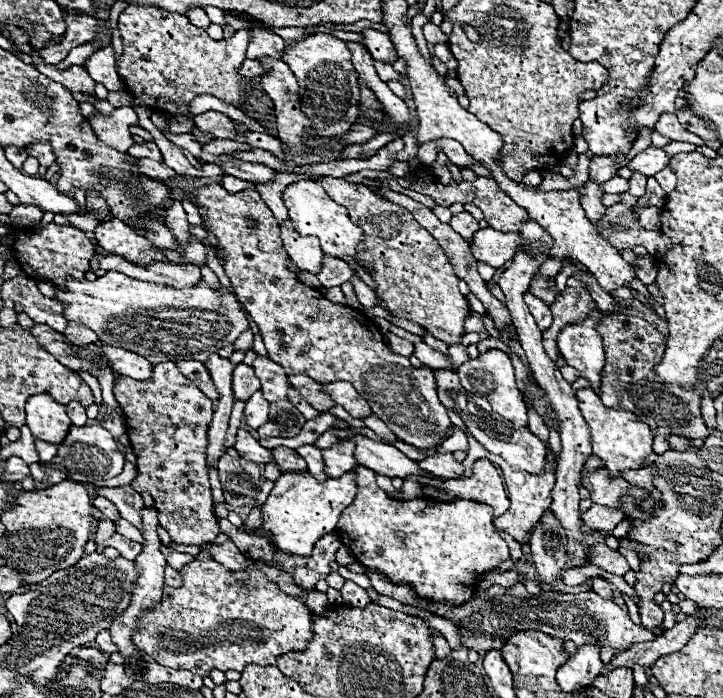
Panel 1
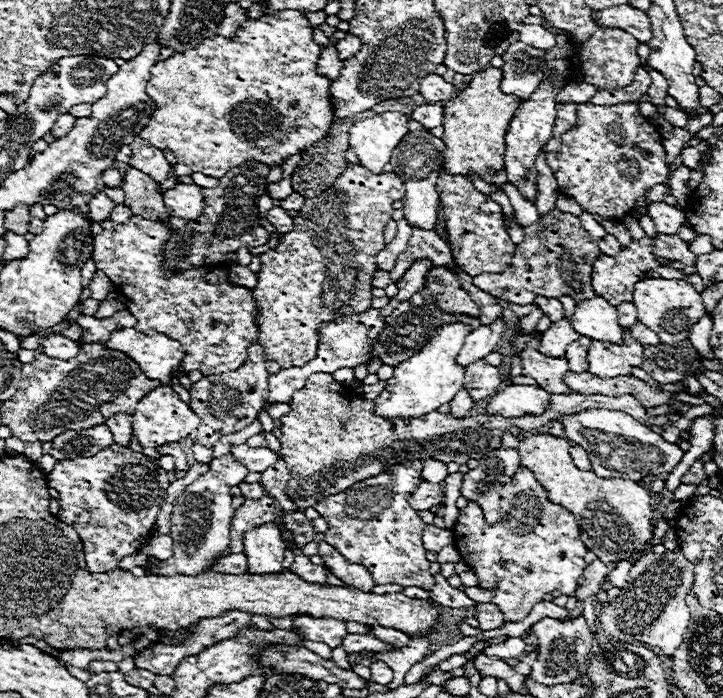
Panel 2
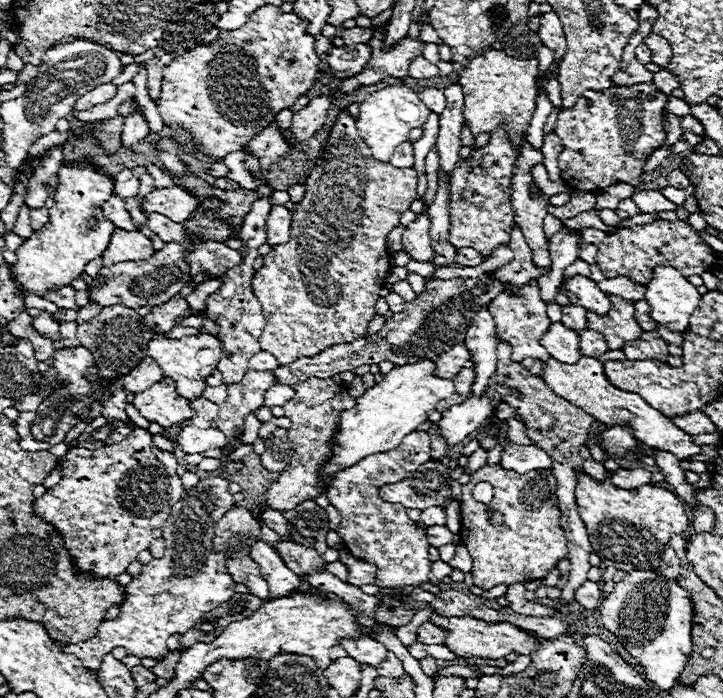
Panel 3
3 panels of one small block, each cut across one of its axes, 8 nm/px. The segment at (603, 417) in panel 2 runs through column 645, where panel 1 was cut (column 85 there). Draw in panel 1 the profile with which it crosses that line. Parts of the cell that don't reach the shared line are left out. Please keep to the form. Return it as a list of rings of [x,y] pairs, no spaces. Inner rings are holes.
[[[86,424],[86,426],[70,426],[66,438],[58,444],[58,456],[68,472],[82,474],[92,480],[108,480],[122,472],[124,468],[124,454],[118,450],[118,442],[114,436],[102,428],[100,424]]]

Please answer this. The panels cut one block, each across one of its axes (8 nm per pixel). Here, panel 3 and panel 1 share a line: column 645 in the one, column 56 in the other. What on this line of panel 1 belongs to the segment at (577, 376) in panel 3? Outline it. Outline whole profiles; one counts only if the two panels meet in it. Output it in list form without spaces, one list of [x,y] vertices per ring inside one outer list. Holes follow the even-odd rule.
[[[34,394],[26,402],[26,424],[36,438],[58,444],[72,422],[66,414],[66,404],[56,402],[50,394]]]

